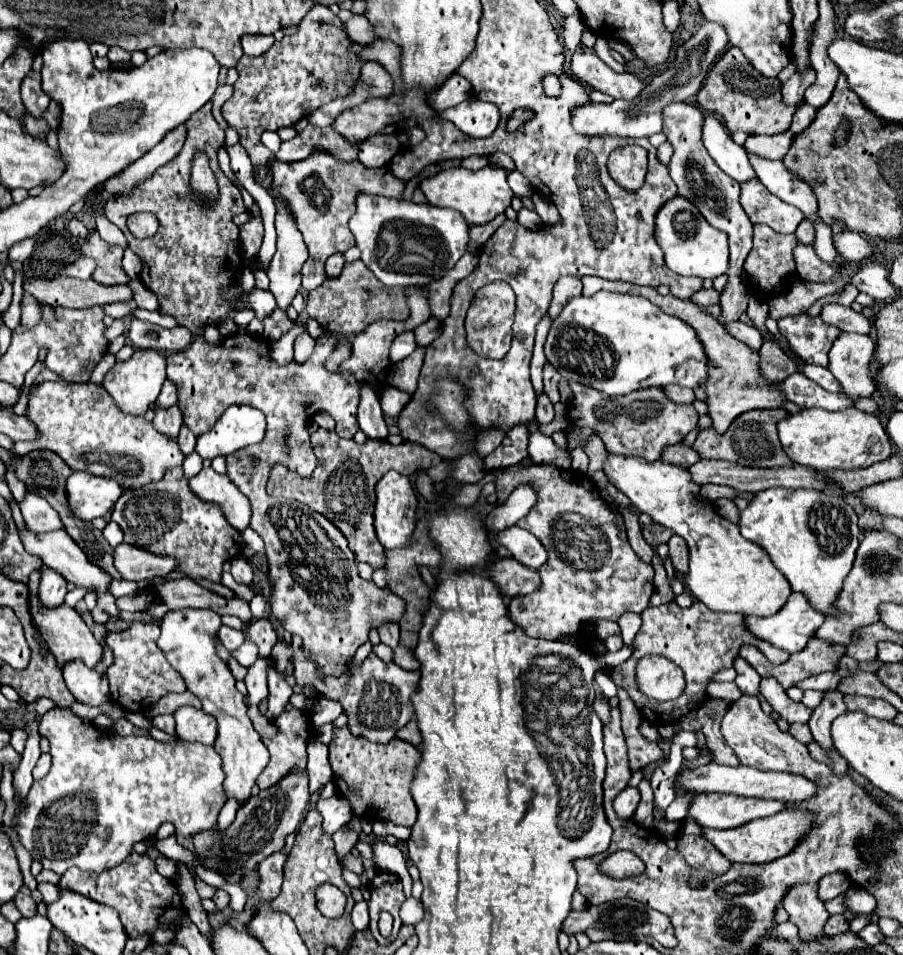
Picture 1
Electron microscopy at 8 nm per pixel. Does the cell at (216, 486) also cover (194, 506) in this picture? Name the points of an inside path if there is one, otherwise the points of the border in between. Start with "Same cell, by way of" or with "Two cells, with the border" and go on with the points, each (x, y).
Two cells, with the border (188, 481), (191, 490), (199, 498), (207, 502), (219, 504), (227, 522), (242, 533)

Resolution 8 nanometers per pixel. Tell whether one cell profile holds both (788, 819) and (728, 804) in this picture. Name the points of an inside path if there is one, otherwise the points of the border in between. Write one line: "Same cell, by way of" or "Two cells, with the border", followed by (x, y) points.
Two cells, with the border (702, 827), (717, 830), (739, 828), (739, 826), (744, 826), (753, 820), (768, 818), (773, 816), (773, 814), (778, 814), (787, 808)

